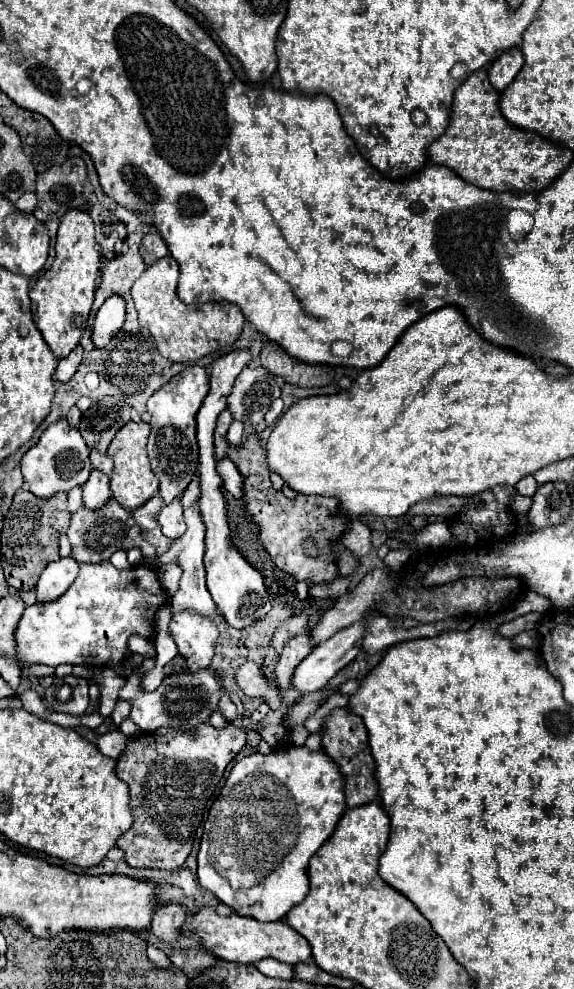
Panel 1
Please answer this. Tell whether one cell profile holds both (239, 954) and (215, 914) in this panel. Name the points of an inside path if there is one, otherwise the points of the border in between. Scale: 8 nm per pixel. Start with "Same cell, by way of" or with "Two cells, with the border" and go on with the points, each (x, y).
Same cell, by way of (228, 933)

